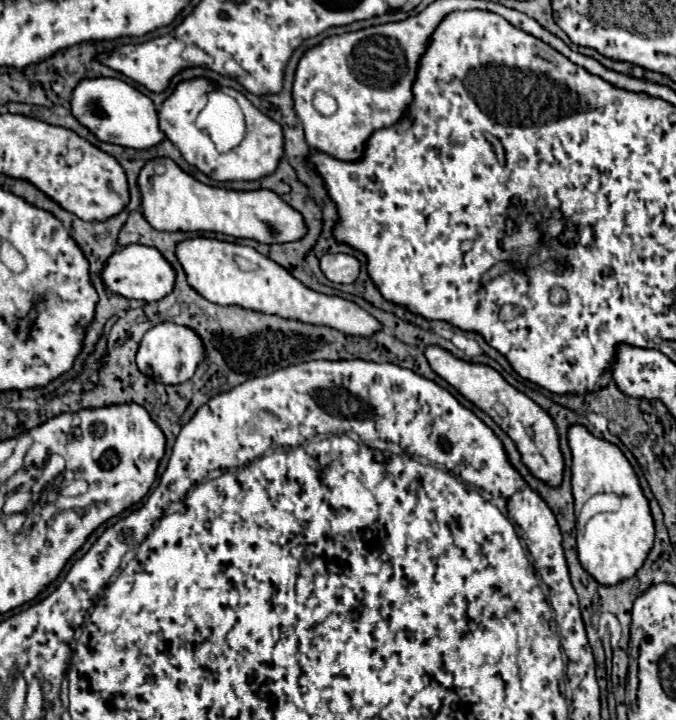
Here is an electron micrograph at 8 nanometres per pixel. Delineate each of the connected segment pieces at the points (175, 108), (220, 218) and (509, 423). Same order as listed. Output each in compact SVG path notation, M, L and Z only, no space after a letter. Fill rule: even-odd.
M204 77L180 81L174 87L172 95L158 109L160 131L178 147L178 151L182 153L182 157L190 165L198 167L210 179L216 179L216 181L254 181L254 179L270 175L276 169L276 165L284 153L282 127L276 121L268 119L262 111L258 111L242 93L230 89L230 97L234 97L238 101L238 105L246 117L246 135L238 147L230 149L228 153L220 153L214 149L214 143L210 141L210 137L204 135L196 127L196 117L204 109L210 91L212 91L212 83Z
M162 157L148 161L138 175L142 197L142 215L158 231L220 231L232 237L246 237L260 243L288 243L306 233L302 215L286 205L268 189L226 191L196 181L184 173L172 159Z
M428 347L424 355L426 355L430 367L448 385L452 385L462 397L466 397L470 403L474 403L478 409L482 409L486 415L490 415L492 421L516 443L516 449L520 451L522 463L528 467L528 471L536 479L540 479L548 487L560 487L562 473L564 473L564 457L562 457L562 451L560 451L558 431L556 431L552 417L540 405L536 405L524 393L520 393L510 383L506 383L504 377L488 365L460 361L442 347ZM496 403L500 403L504 407L504 411L506 411L504 417L498 415L498 411L494 409Z

